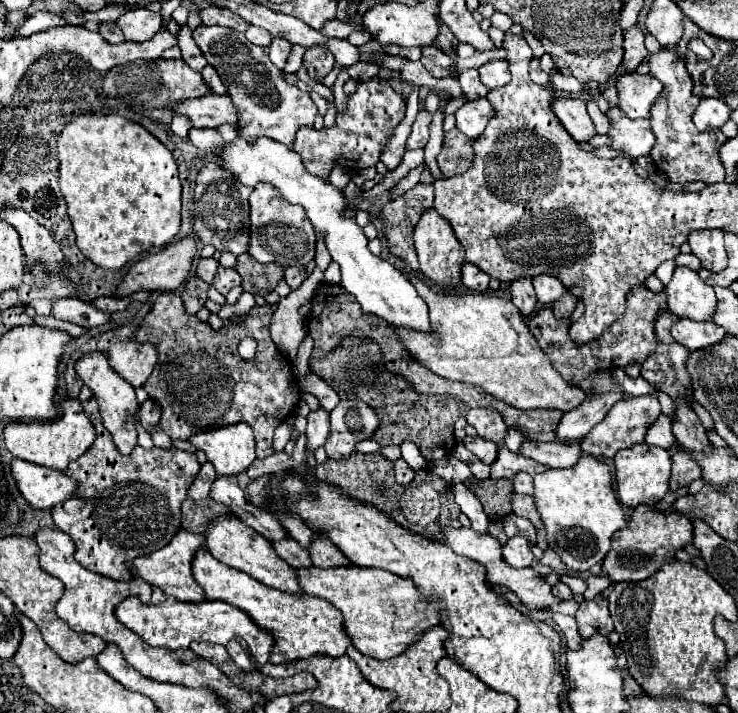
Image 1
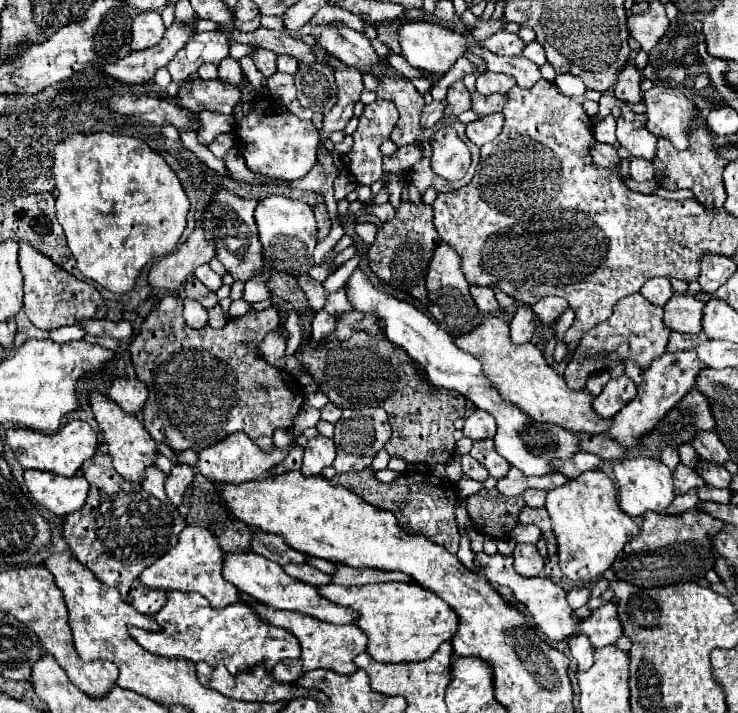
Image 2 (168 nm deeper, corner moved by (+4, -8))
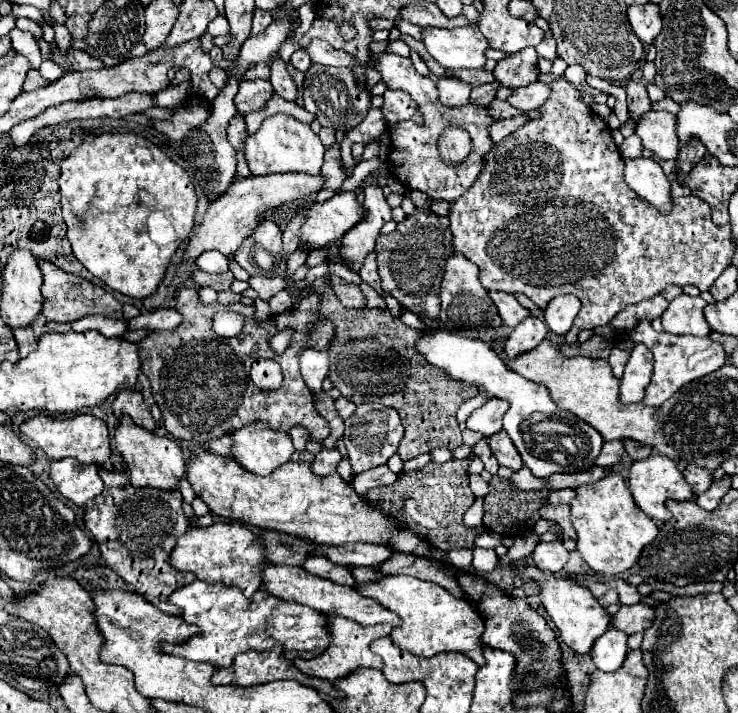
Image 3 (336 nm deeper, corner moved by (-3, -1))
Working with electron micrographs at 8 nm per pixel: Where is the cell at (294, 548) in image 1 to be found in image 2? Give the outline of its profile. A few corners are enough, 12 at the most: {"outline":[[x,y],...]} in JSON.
{"outline":[[285,564],[289,576],[311,586],[329,584],[329,576],[309,564]]}

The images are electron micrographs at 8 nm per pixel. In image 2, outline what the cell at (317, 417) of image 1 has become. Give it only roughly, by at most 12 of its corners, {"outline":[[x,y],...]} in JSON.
{"outline":[[331,438],[309,440],[301,464],[303,476],[317,476],[335,458]]}

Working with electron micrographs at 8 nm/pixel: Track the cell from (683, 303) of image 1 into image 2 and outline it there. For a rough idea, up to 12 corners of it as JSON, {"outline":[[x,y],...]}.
{"outline":[[673,294],[665,304],[665,326],[701,332],[703,302]]}

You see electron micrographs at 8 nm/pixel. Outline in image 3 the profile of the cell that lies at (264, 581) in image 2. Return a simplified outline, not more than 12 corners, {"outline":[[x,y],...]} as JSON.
{"outline":[[266,565],[278,599],[340,615],[364,627],[400,617],[352,587],[302,567]]}

